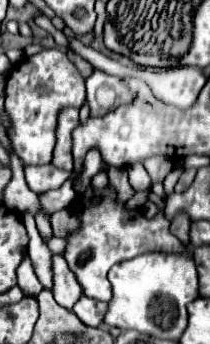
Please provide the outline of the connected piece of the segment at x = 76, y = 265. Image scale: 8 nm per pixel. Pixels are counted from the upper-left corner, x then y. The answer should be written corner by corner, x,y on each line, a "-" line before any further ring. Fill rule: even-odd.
87,186
85,190
85,198
91,196
99,196
103,194
105,198
101,200
101,204
97,206
89,206
89,208
81,208
75,206
77,216
81,218
81,226
75,234
69,236
69,248
65,252
65,260
69,264
69,268
75,272
79,284
83,286
83,294
101,302
109,302
111,298
111,284
107,282
107,272
111,270
111,266
115,266
117,262
123,260
131,260
133,256
139,256
143,252
151,252
151,250
163,250
163,252
185,252
185,246
181,244
179,238
175,238
169,232
169,220
165,218
163,200
153,192
149,195
149,200
159,206
159,214
153,220
147,220
143,216
141,210
133,210
127,212
123,208
123,204
119,204
115,200
115,190
109,186
103,192
93,192
91,186

